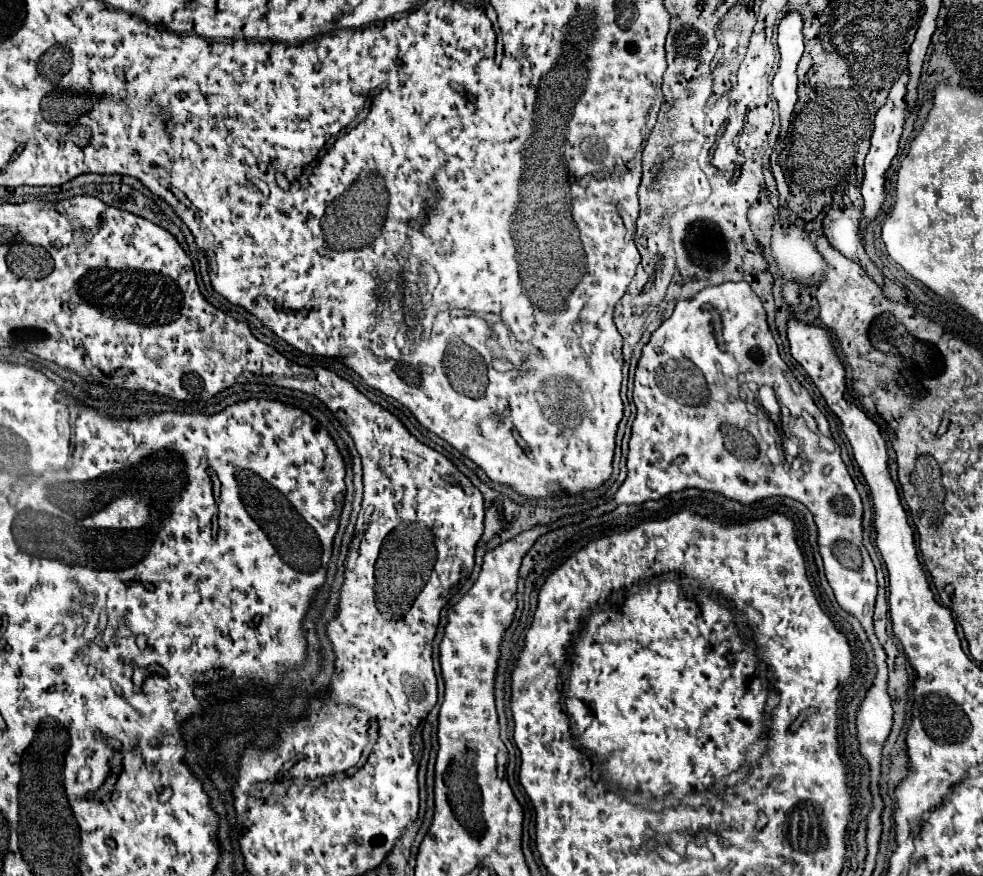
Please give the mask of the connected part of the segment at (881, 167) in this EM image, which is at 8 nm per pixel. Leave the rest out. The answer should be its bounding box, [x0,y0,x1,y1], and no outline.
[860,70,908,230]

